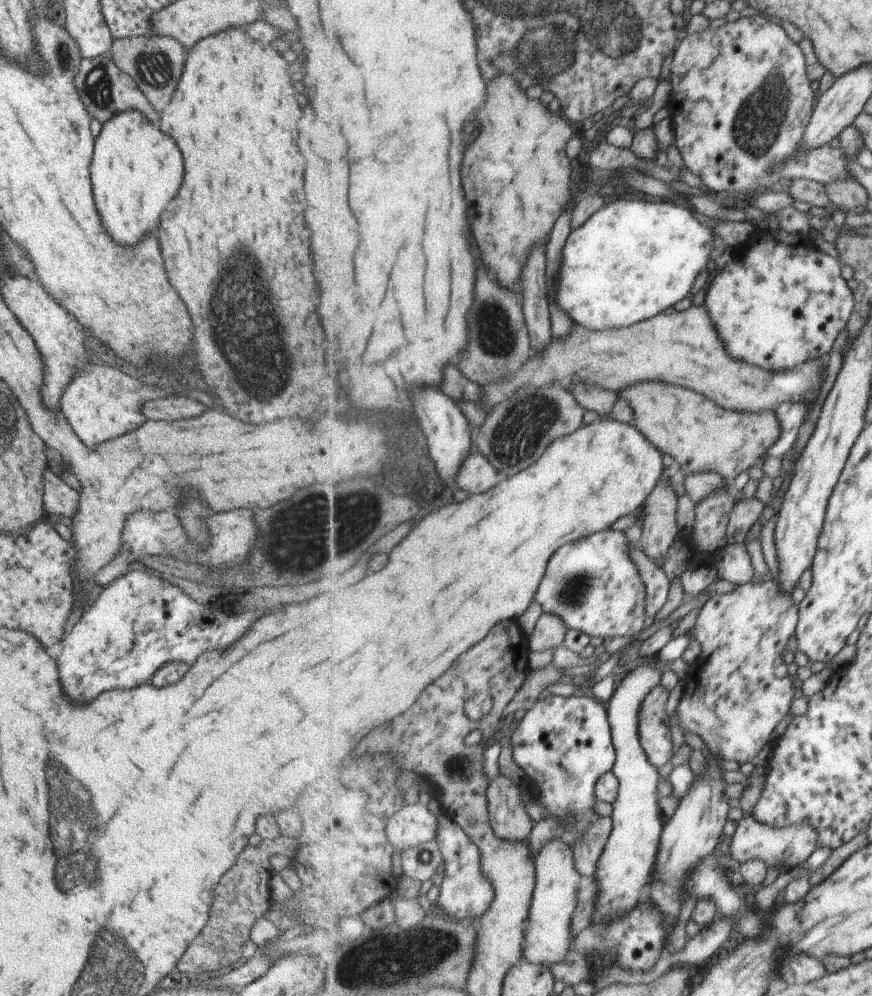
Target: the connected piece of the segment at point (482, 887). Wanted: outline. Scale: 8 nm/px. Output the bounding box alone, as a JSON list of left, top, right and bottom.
[433,812,494,921]

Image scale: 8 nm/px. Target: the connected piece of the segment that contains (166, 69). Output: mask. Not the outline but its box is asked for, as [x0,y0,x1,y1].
[110,33,187,114]

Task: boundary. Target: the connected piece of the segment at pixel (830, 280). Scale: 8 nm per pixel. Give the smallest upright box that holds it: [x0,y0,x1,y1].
[703,228,854,373]

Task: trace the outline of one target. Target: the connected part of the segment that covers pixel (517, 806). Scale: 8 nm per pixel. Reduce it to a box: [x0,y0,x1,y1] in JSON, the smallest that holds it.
[488,773,534,841]

